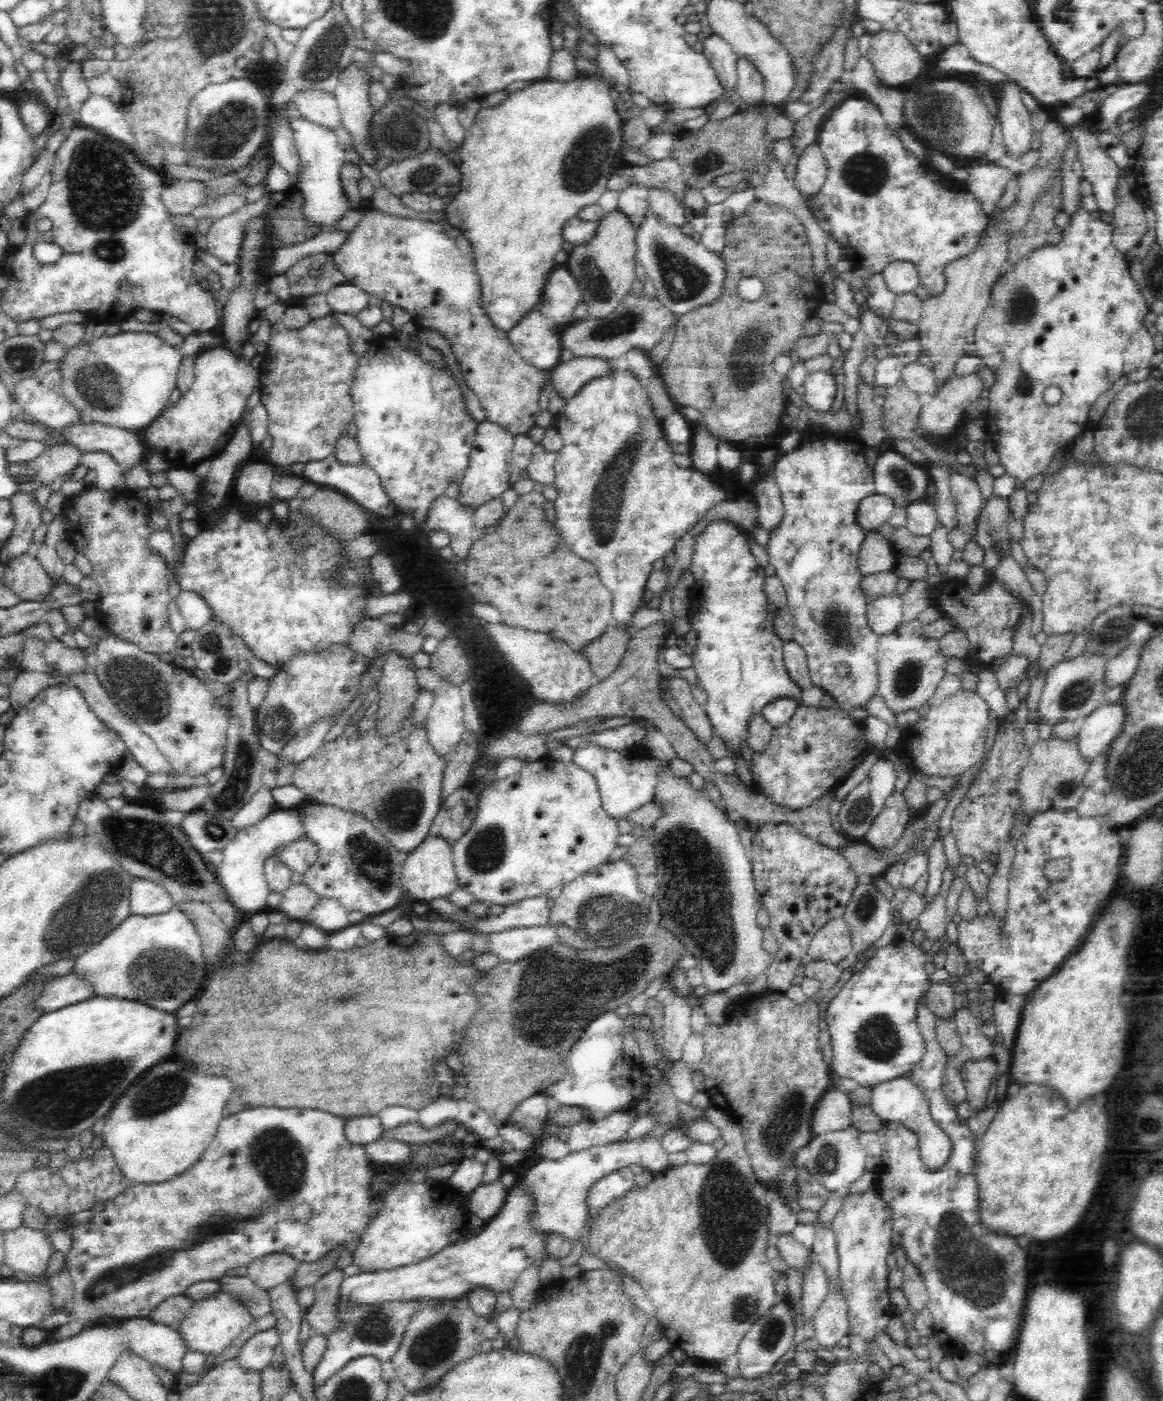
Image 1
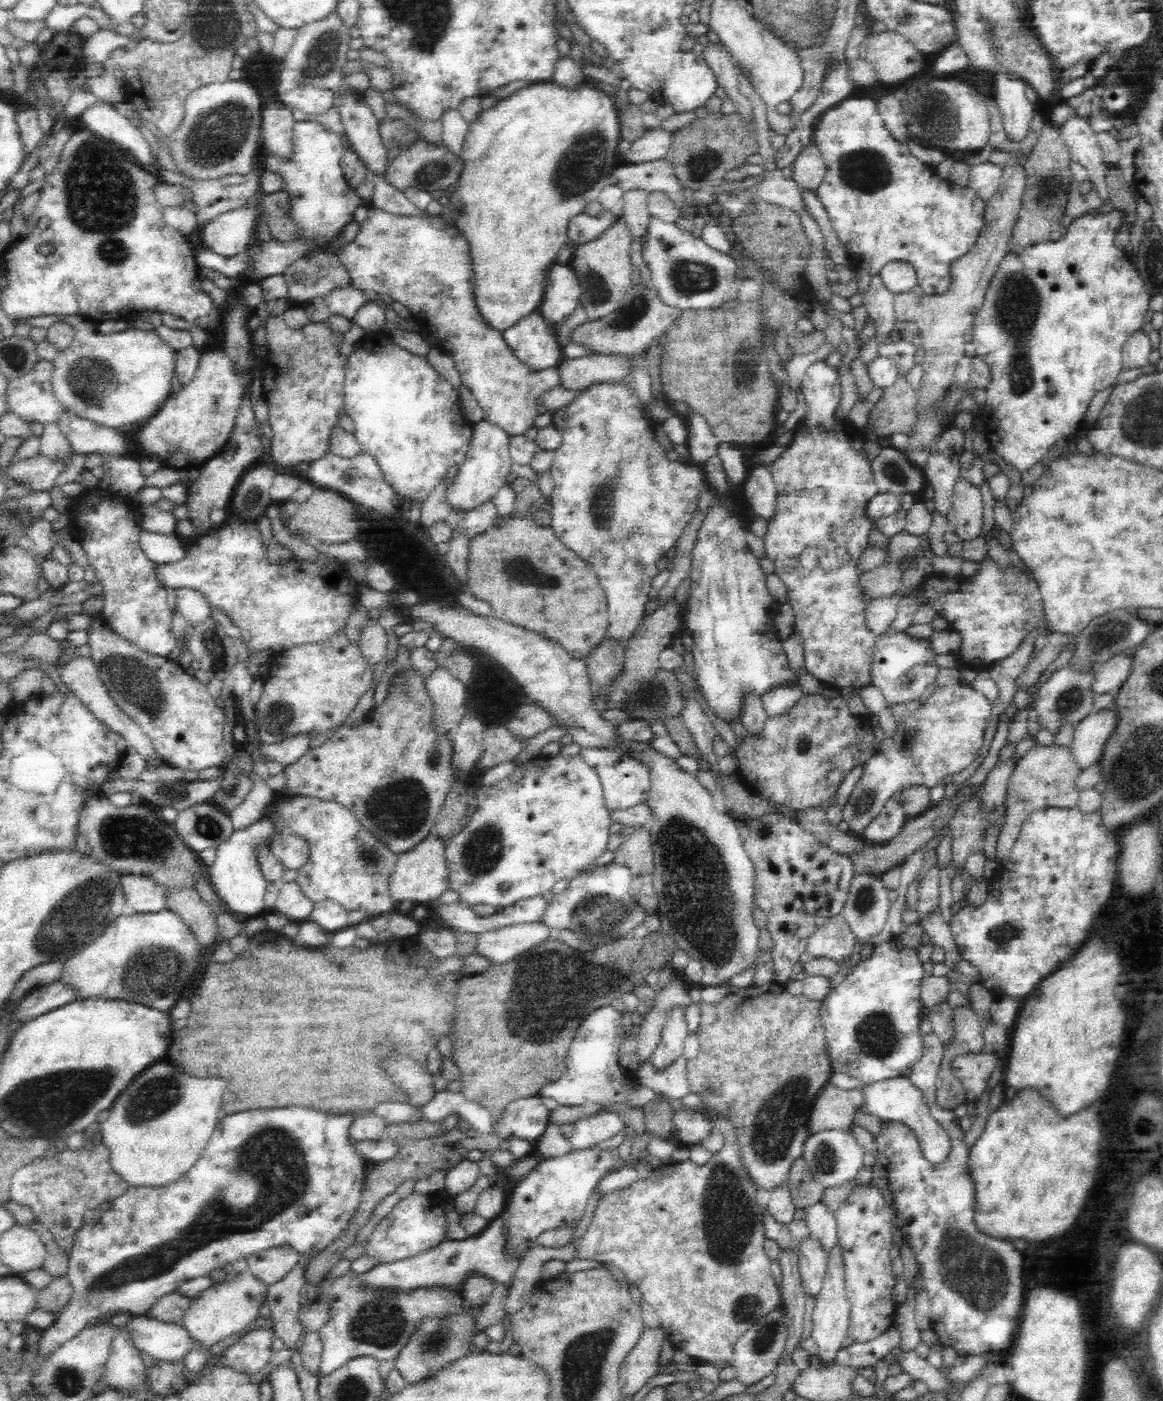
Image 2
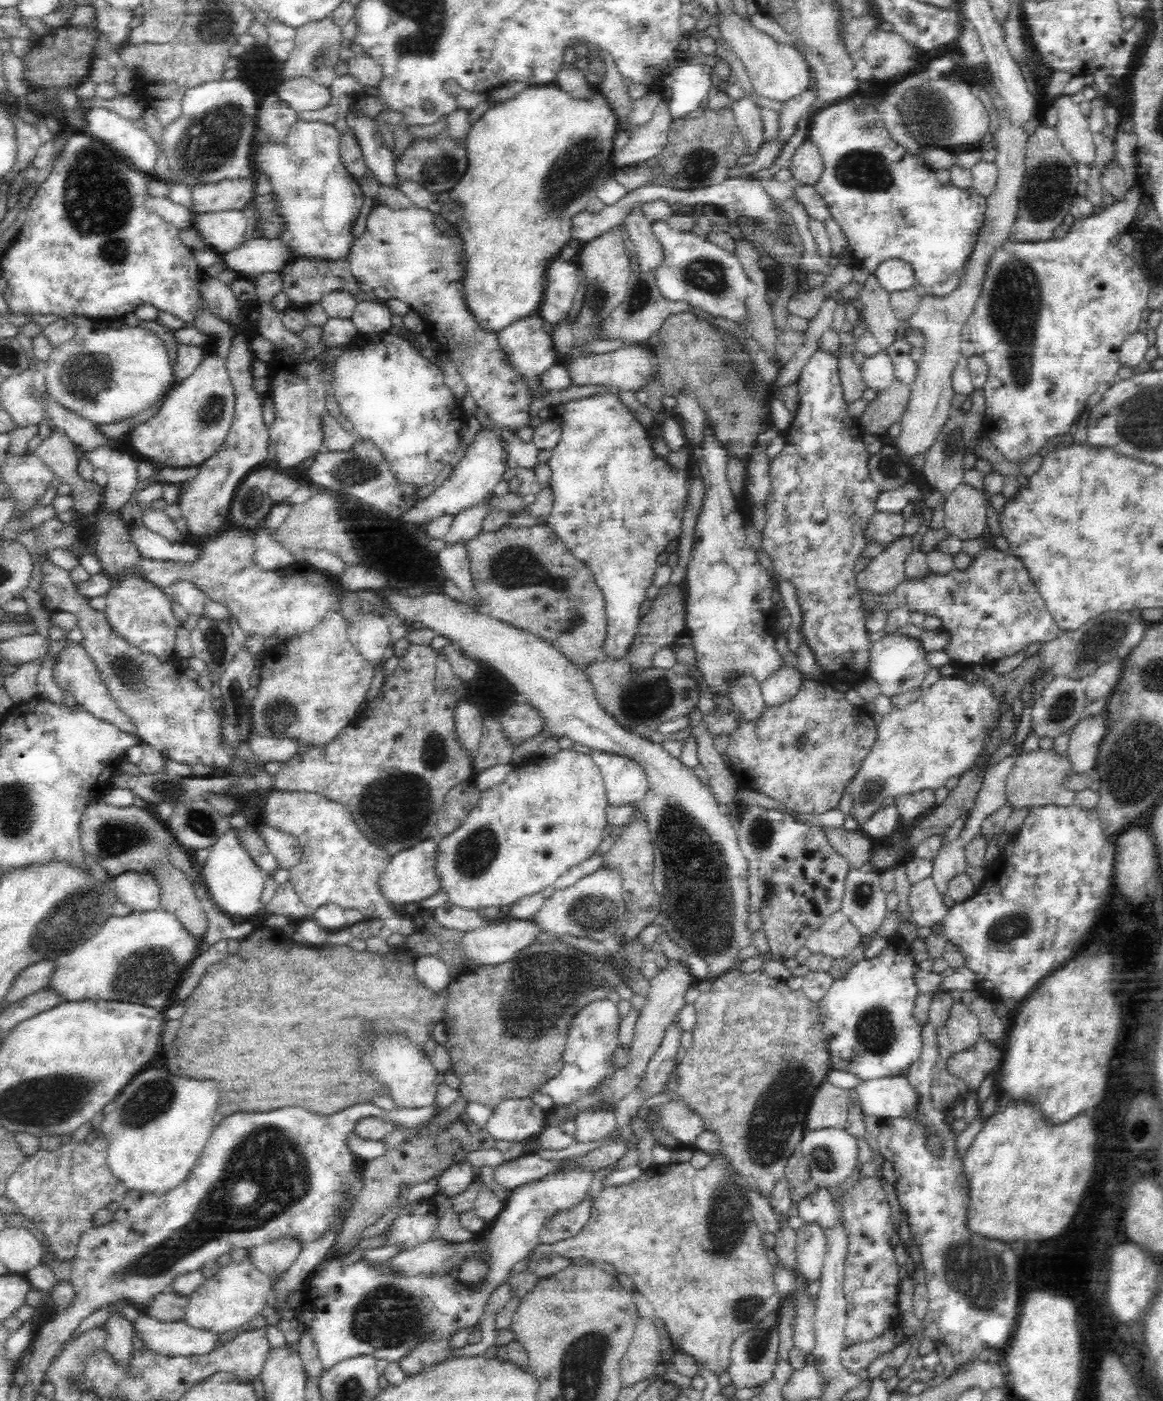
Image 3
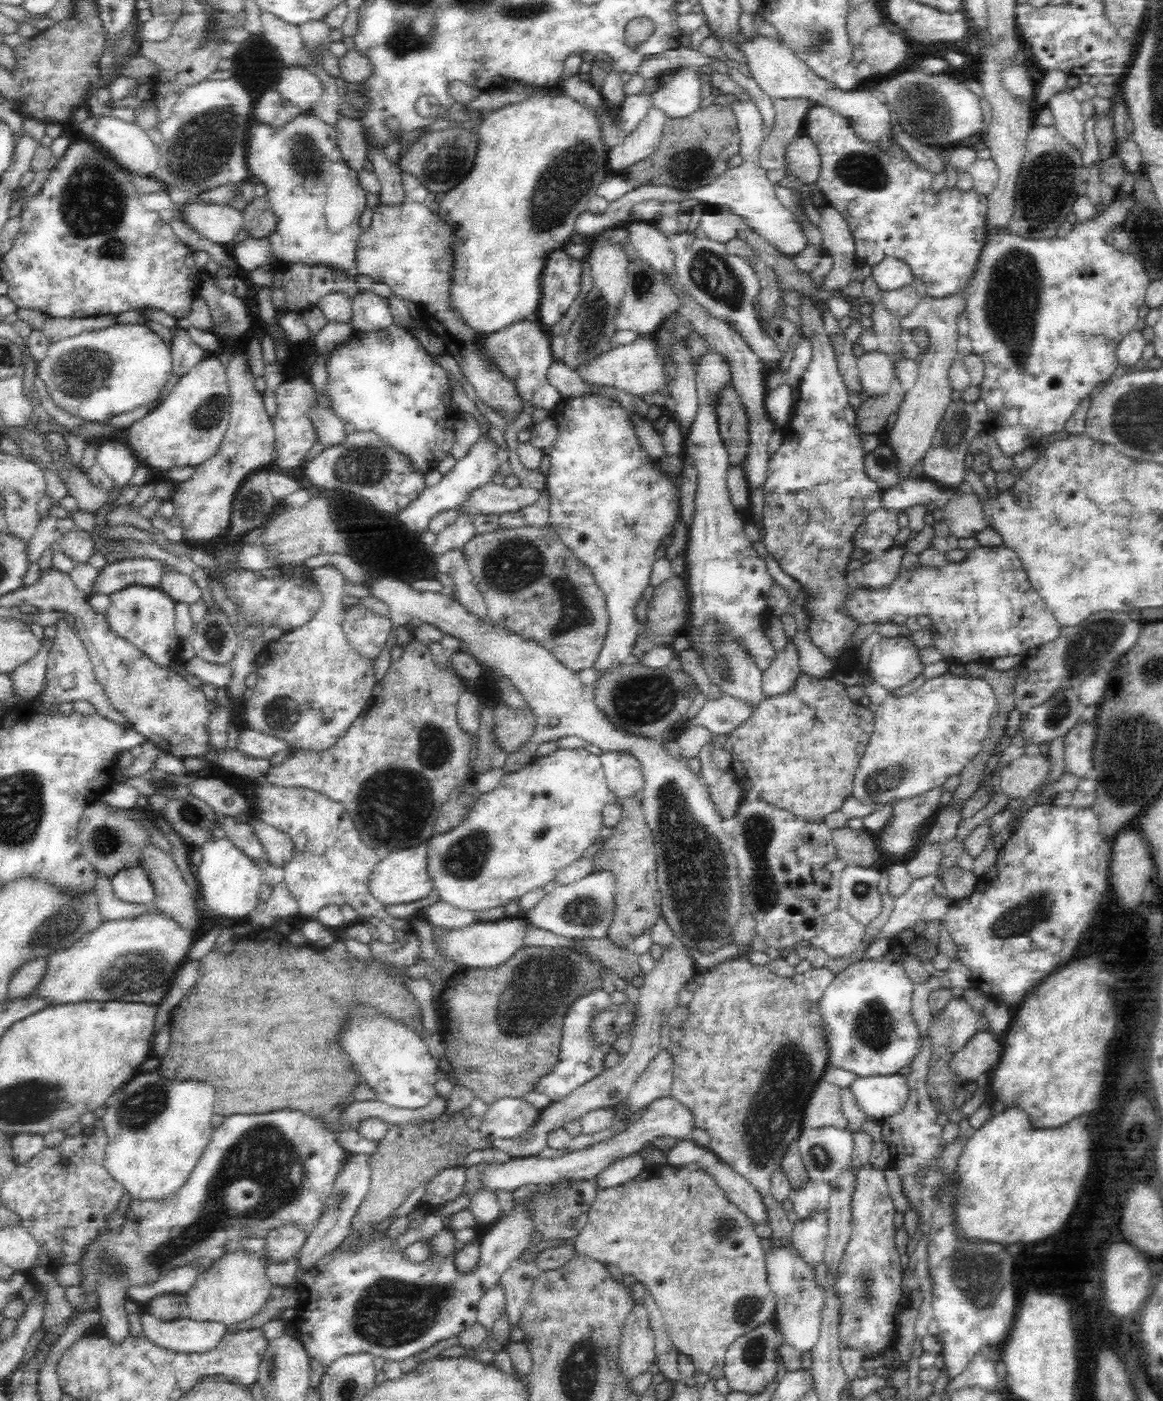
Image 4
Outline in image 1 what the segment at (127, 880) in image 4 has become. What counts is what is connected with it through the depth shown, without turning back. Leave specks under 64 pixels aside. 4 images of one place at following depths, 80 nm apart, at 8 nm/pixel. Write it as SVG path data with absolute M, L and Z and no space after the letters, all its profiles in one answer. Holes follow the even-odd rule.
M132 877L127 890L130 892L128 908L131 914L160 914L172 908L173 898L160 884L155 884L152 880Z

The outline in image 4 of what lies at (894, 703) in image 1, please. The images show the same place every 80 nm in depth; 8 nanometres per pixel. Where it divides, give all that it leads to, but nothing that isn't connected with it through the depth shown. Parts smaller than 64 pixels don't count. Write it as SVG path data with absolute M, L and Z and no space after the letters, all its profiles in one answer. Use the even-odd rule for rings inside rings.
M908 637L882 638L873 646L869 670L888 690L894 690L914 679L922 670L919 648Z

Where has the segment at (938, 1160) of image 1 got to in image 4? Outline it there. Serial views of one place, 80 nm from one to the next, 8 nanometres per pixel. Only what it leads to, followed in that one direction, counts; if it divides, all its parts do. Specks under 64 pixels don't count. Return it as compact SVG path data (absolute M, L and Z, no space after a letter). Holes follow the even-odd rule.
M900 1073L856 1075L848 1087L867 1119L880 1121L897 1113L908 1094L905 1078Z

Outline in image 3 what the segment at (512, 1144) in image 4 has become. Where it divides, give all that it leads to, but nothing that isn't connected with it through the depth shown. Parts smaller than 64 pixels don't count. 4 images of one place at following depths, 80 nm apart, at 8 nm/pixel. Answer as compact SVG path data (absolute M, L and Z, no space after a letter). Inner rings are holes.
M668 958L666 968L657 968L654 978L650 978L648 982L648 990L644 994L644 1003L638 1012L638 1019L635 1022L634 1038L626 1052L626 1064L622 1068L613 1068L612 1072L602 1076L590 1090L580 1092L578 1098L570 1100L568 1104L554 1105L550 1109L545 1110L544 1124L542 1128L524 1138L524 1140L494 1140L494 1148L498 1148L501 1152L509 1151L512 1147L518 1147L518 1153L522 1155L529 1155L536 1153L540 1148L542 1149L541 1132L550 1125L558 1126L561 1120L568 1120L574 1118L578 1113L590 1111L594 1108L611 1108L624 1096L628 1096L630 1092L634 1092L640 1078L647 1069L648 1063L652 1060L654 1054L662 1041L664 1040L665 1032L672 1024L672 1020L680 1009L685 1005L684 994L690 986L695 985L697 979L690 973L690 968L687 961L681 958Z

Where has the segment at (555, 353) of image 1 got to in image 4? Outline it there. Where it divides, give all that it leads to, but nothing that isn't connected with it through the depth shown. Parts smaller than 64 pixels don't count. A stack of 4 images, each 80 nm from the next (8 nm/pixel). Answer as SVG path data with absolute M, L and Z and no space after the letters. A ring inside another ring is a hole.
M531 318L484 336L485 340L479 351L479 354L482 355L480 359L486 365L490 365L496 373L500 373L512 385L514 395L520 398L523 404L530 404L530 406L546 409L549 412L562 400L558 389L550 384L547 377L547 372L552 364L550 337L539 324L539 321Z

